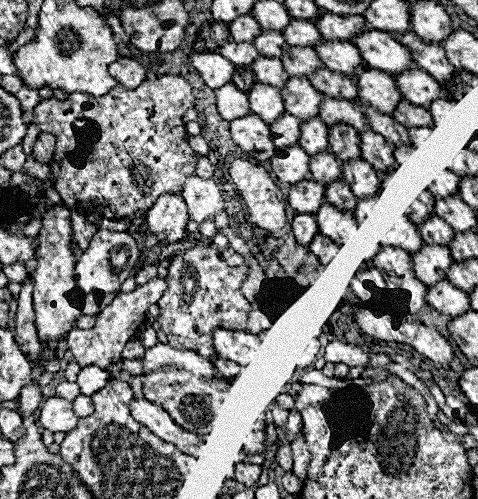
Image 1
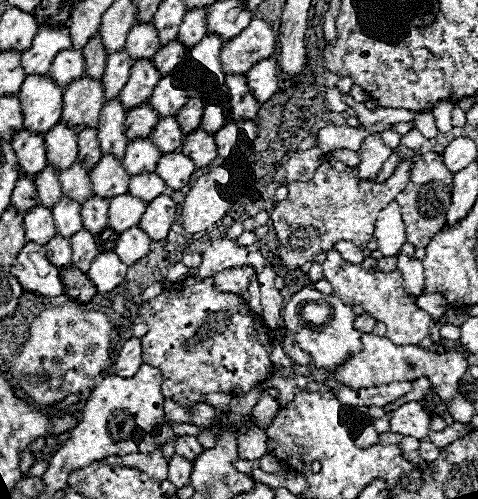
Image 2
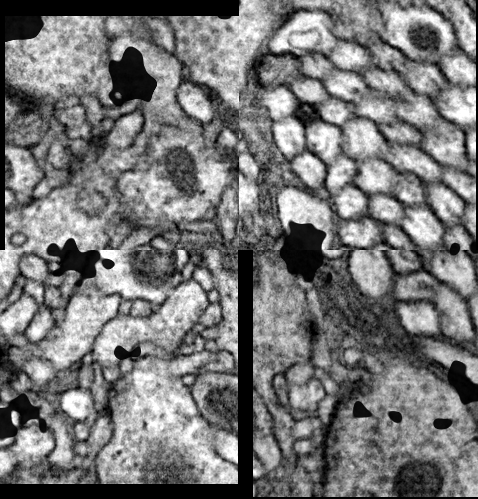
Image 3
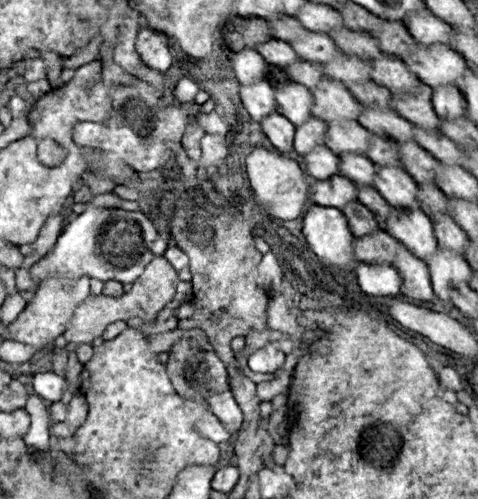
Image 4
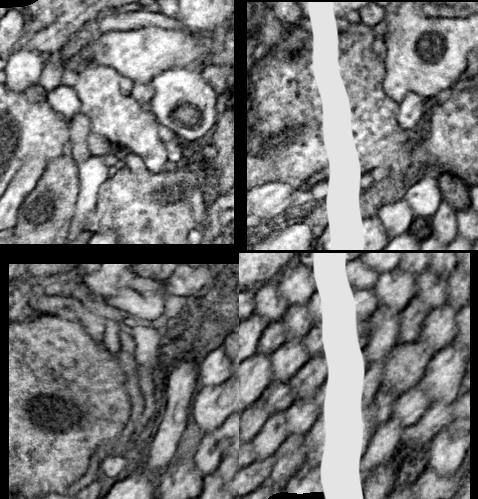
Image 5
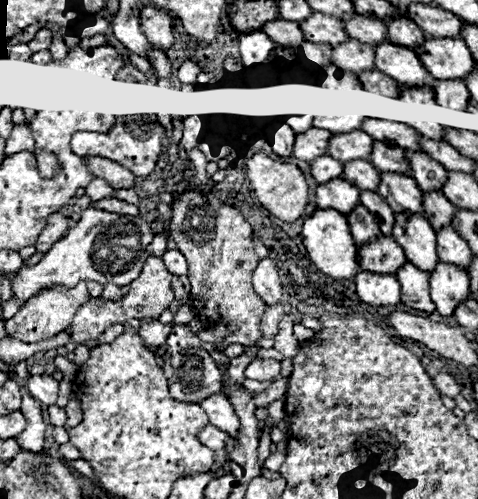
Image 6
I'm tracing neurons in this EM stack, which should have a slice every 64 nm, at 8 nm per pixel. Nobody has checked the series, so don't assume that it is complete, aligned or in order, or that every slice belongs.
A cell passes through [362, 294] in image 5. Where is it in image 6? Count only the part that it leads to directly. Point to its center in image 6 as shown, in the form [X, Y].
[355, 145]

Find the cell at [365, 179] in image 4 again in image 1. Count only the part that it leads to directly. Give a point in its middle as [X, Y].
[325, 168]

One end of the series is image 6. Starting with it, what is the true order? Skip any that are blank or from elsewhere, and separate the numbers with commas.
6, 4, 3, 2, 5, 1

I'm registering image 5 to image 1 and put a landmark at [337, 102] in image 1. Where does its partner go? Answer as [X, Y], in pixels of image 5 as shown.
[398, 321]

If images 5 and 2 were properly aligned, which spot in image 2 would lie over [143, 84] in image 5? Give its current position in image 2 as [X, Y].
[366, 333]

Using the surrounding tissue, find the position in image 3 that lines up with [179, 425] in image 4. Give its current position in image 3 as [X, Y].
[203, 447]

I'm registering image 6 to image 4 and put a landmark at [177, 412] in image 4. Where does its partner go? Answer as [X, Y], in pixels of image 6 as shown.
[172, 420]

